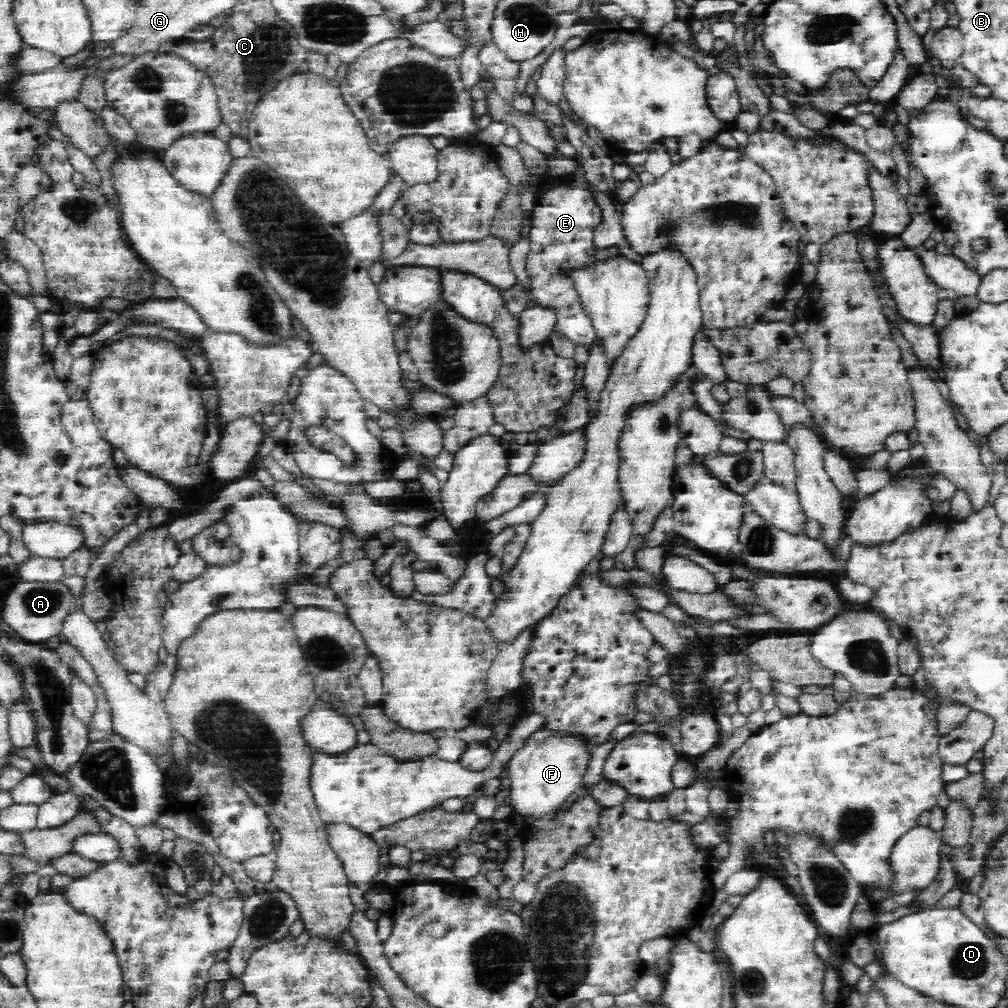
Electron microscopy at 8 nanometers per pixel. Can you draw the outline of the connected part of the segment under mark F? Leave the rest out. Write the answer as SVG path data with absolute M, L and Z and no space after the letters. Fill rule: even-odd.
M536 730L535 734L528 738L524 746L514 754L507 764L509 775L509 804L522 819L536 820L542 816L548 816L557 812L566 802L566 798L578 788L589 764L593 749L586 746L580 739L568 737L554 737L548 733Z

